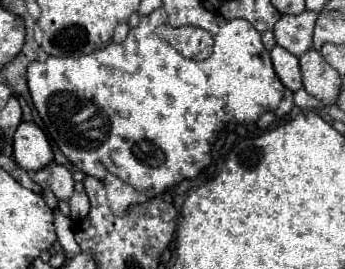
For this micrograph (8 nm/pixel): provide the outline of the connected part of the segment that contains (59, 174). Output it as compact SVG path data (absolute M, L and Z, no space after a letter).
M49 163L47 167L35 171L33 179L35 179L43 189L45 189L45 187L51 189L51 191L57 195L57 199L65 199L65 201L67 201L67 199L73 195L73 185L75 185L73 175L71 175L71 171L69 171L67 167L59 165L59 163Z

